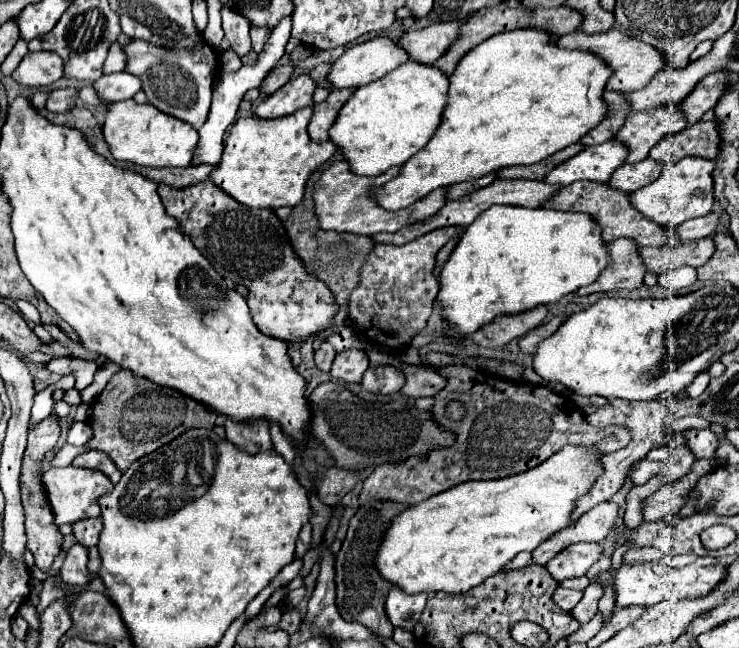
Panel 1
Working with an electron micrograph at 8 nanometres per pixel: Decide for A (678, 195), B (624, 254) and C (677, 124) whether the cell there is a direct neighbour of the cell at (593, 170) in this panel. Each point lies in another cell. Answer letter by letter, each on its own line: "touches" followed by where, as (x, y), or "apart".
A: apart
B: apart
C: touches (625, 145)

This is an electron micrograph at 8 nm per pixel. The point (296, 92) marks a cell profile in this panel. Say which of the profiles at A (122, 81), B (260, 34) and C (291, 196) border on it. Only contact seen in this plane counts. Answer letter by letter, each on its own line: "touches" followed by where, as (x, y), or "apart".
A: apart
B: apart
C: touches (281, 115)

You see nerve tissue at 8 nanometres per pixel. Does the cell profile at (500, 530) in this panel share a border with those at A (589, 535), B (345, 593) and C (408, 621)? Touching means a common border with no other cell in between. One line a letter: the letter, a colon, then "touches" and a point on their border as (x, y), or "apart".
A: touches (553, 536)
B: touches (381, 544)
C: touches (407, 591)

